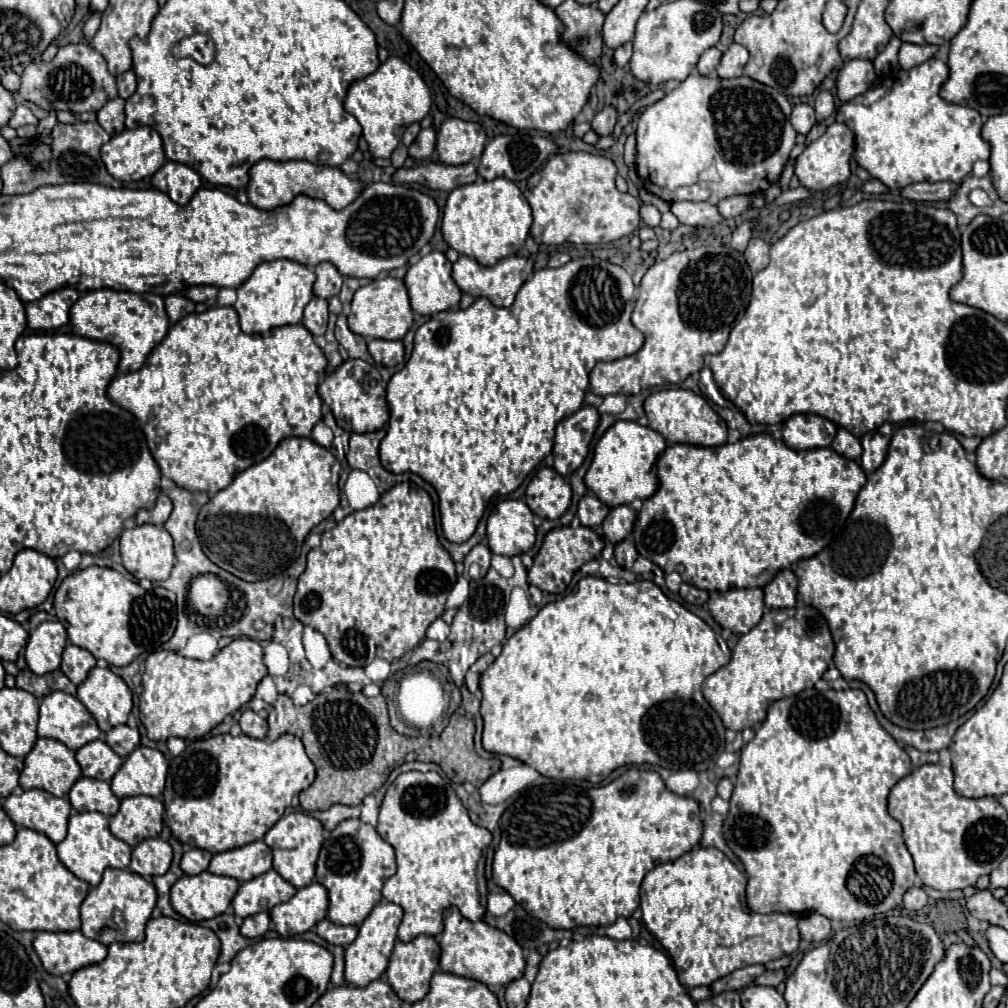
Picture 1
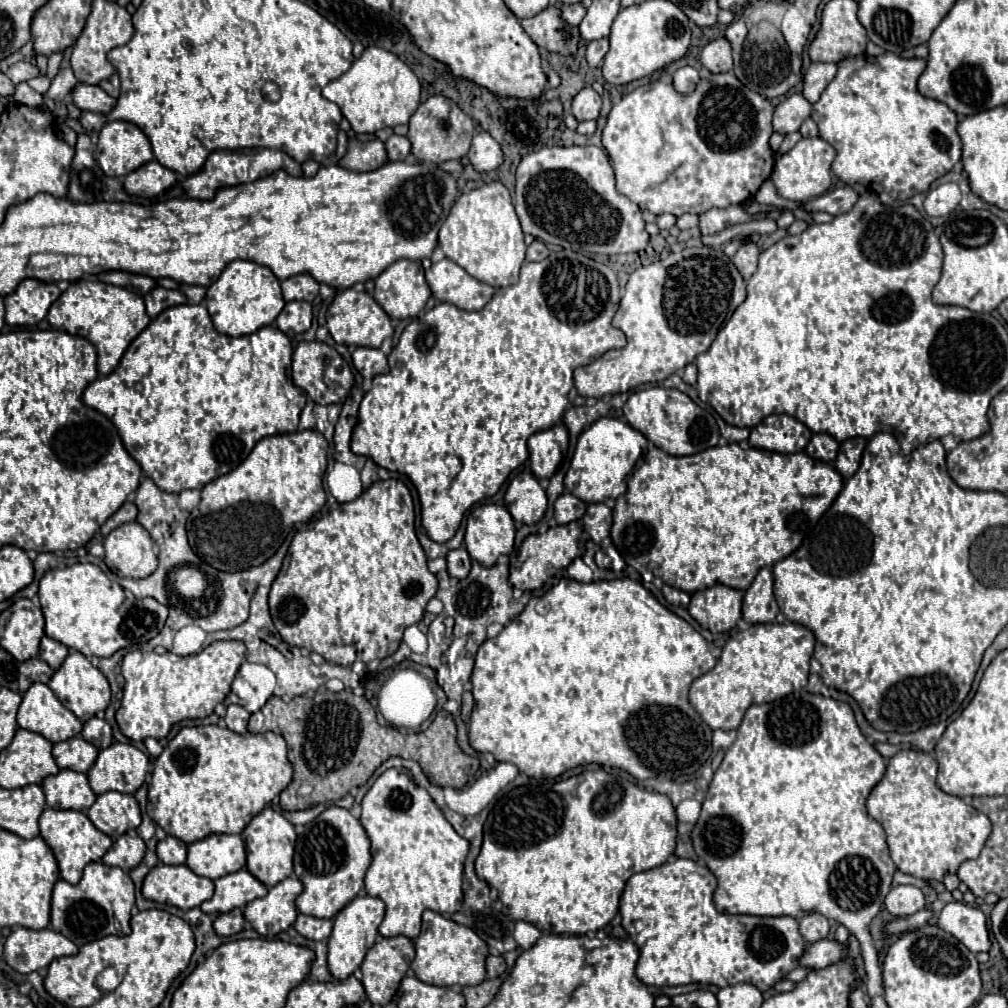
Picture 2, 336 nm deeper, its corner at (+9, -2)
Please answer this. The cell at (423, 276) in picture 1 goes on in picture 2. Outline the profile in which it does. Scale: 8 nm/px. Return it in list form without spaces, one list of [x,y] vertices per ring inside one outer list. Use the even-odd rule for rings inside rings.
[[[396,260],[376,278],[374,300],[390,318],[416,318],[428,298],[430,288],[418,262]]]

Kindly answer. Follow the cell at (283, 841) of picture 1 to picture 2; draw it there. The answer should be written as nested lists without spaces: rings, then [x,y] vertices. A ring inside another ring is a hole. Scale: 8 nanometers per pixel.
[[[264,808],[258,816],[250,820],[250,824],[242,832],[242,840],[246,844],[246,870],[258,878],[266,888],[282,882],[292,874],[292,856],[294,856],[294,842],[296,832],[294,826],[272,808]]]

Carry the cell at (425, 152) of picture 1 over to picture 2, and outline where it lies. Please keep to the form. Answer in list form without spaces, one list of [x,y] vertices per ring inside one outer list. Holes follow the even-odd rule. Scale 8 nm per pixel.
[[[392,134],[384,144],[386,144],[386,154],[390,160],[406,160],[406,156],[410,154],[410,142],[406,136]]]

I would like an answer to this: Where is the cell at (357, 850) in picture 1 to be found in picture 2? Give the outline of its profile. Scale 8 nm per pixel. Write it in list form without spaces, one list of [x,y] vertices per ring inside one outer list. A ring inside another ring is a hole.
[[[340,806],[326,808],[318,818],[296,830],[294,874],[304,884],[302,894],[296,898],[296,908],[308,916],[332,918],[364,888],[364,874],[372,862],[366,830],[358,818]]]

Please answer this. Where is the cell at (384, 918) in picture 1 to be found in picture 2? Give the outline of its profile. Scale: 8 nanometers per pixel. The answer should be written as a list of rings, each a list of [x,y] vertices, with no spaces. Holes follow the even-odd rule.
[[[356,896],[334,916],[334,930],[328,938],[328,970],[336,980],[346,980],[362,964],[366,952],[378,936],[378,926],[382,920],[384,902],[374,896]]]

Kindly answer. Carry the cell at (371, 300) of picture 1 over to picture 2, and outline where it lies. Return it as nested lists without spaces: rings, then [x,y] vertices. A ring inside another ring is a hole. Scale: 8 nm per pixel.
[[[342,290],[330,304],[328,312],[326,312],[326,328],[332,334],[332,338],[338,344],[344,346],[368,346],[368,348],[380,348],[382,340],[392,336],[392,322],[388,318],[388,314],[378,306],[378,302],[366,294],[364,290]]]

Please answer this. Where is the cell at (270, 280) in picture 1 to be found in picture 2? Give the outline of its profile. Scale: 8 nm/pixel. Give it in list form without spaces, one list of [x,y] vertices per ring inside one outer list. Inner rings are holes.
[[[250,260],[230,262],[220,278],[206,290],[206,308],[214,322],[214,328],[226,336],[246,336],[256,330],[274,324],[278,312],[284,308],[284,298],[278,278],[270,268]]]

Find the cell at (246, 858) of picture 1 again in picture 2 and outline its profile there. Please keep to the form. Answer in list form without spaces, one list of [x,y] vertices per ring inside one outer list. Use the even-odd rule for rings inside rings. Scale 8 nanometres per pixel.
[[[212,834],[188,846],[186,866],[210,880],[238,872],[244,864],[246,848],[240,834]]]

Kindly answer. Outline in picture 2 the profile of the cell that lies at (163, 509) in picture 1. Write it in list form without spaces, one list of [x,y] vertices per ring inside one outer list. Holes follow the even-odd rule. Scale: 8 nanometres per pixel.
[[[126,500],[126,502],[118,508],[118,512],[114,512],[114,514],[100,526],[100,534],[106,536],[106,534],[110,534],[114,528],[118,528],[118,526],[122,526],[122,524],[126,524],[126,522],[136,520],[136,514],[138,514],[138,510],[136,510],[134,502]]]

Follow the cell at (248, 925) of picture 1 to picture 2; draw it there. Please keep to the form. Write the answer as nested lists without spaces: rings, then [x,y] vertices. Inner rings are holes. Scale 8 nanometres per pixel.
[[[234,908],[226,914],[220,914],[216,920],[214,920],[214,930],[218,936],[232,936],[232,934],[238,934],[244,926],[244,914],[240,908]]]

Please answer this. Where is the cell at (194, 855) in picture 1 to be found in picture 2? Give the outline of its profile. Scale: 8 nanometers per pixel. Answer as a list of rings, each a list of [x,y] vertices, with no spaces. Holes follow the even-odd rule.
[[[166,836],[156,846],[156,854],[164,864],[184,864],[186,852],[188,852],[188,846],[174,836]]]

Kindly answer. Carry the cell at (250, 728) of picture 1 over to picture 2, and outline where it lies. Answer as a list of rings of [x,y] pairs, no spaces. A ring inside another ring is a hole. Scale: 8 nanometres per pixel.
[[[230,704],[230,706],[226,708],[226,716],[224,716],[226,726],[228,726],[230,730],[238,732],[238,734],[246,734],[246,732],[248,732],[248,730],[246,730],[246,726],[248,726],[248,718],[250,718],[250,714],[248,714],[242,706]]]

